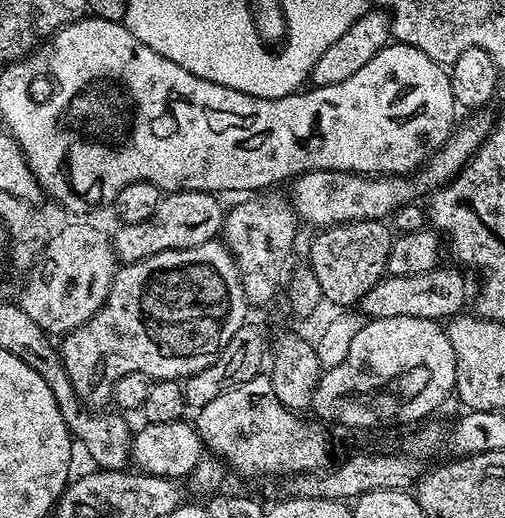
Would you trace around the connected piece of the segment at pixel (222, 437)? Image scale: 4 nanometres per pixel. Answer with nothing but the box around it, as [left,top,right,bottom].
[196,376,331,478]

